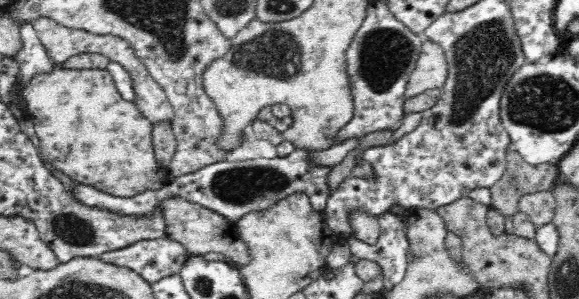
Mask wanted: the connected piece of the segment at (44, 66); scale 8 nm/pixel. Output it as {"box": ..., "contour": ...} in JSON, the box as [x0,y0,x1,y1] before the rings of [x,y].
{"box":[17,23,53,82],"contour":[[[31,23],[20,26],[23,48],[17,54],[17,63],[20,65],[20,82],[31,78],[33,74],[45,74],[53,68],[53,60],[49,58],[46,48],[40,42]]]}

